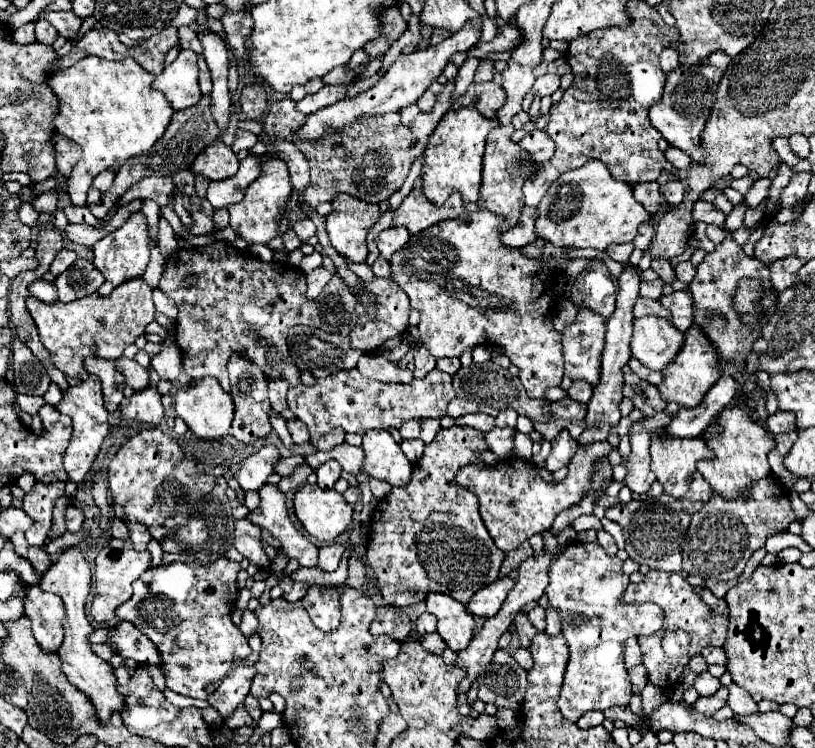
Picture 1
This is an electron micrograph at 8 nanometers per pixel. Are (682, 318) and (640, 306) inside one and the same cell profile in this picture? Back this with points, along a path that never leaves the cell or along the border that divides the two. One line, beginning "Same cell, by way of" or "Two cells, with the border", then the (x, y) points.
Two cells, with the border (660, 300), (662, 306), (664, 308), (667, 308), (672, 313), (672, 321)

